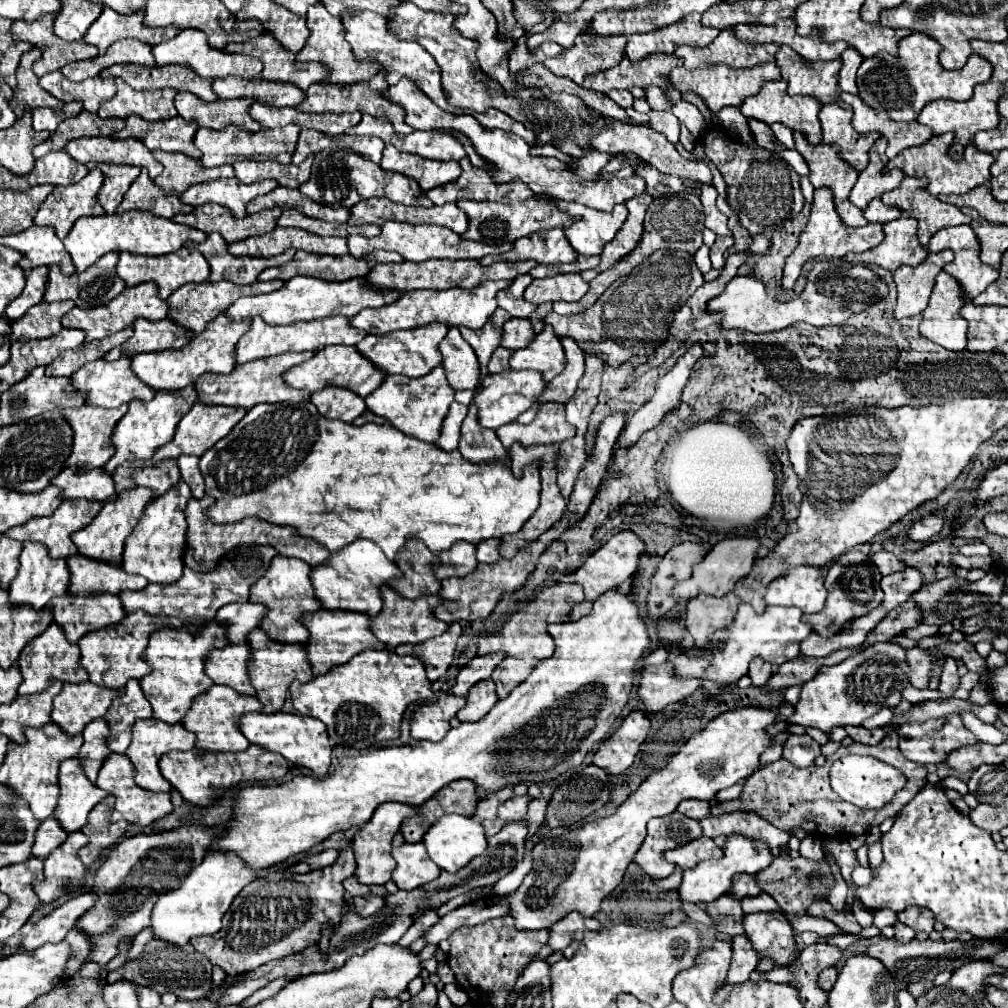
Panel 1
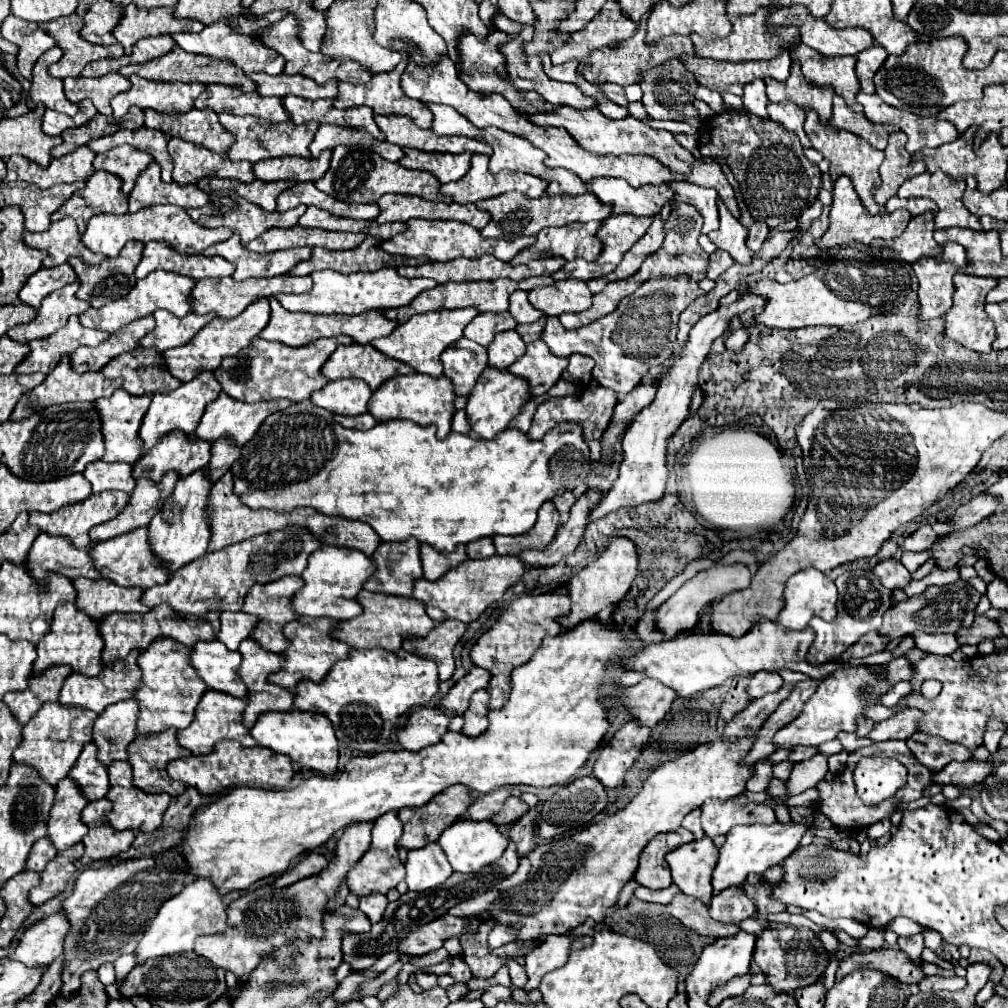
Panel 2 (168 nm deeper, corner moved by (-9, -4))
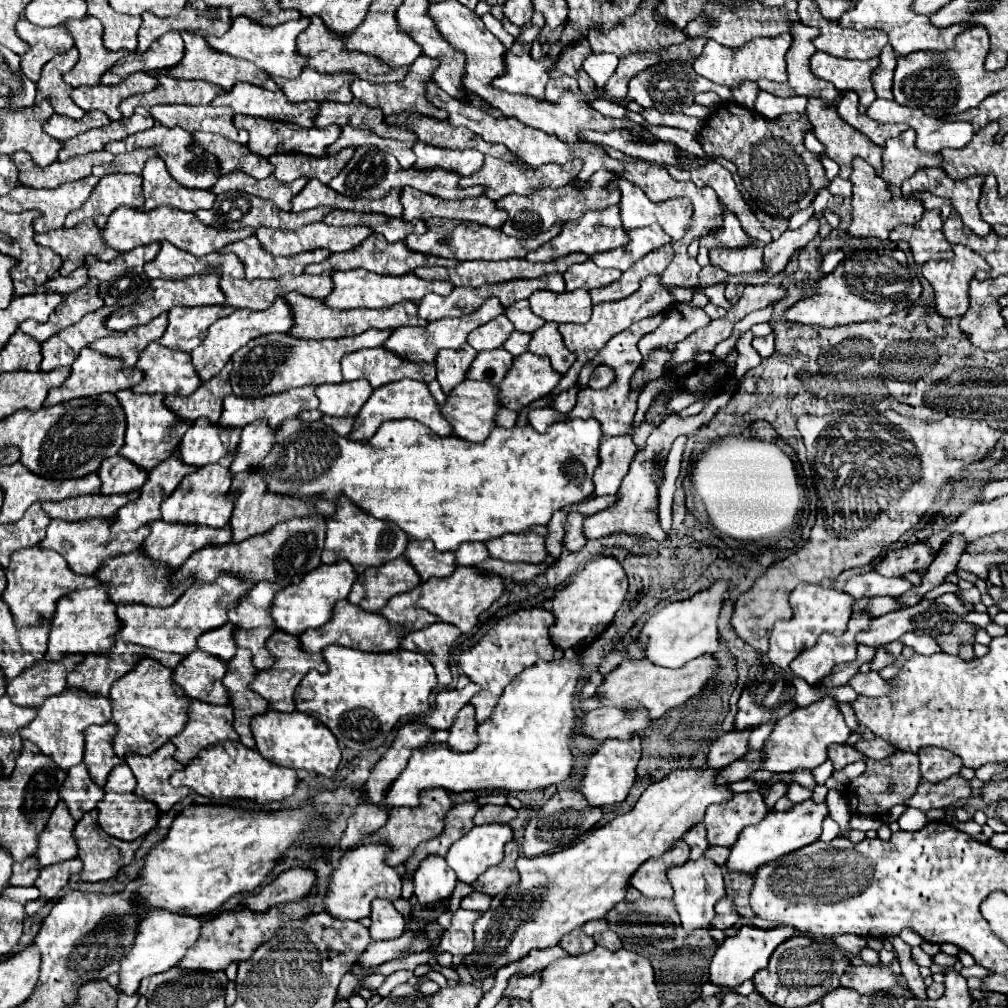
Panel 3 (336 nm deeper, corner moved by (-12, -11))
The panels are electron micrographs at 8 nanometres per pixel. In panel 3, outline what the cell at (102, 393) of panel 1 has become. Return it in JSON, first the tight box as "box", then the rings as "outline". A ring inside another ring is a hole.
{"box":[132,342,200,396],"outline":[[[158,342],[146,346],[134,368],[144,374],[142,382],[132,388],[138,394],[160,392],[188,396],[200,386],[200,378],[194,374],[190,364],[190,354],[174,352]]]}

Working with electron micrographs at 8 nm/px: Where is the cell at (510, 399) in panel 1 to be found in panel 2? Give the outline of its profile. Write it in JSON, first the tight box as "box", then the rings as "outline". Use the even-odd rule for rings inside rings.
{"box":[465,369,531,439],"outline":[[[485,369],[481,377],[477,379],[477,385],[473,387],[473,393],[467,397],[465,413],[467,421],[473,429],[475,435],[483,439],[493,439],[497,433],[505,431],[509,427],[509,421],[521,411],[521,407],[531,399],[529,395],[529,385],[521,377],[509,373],[509,371],[499,371],[499,369]]]}

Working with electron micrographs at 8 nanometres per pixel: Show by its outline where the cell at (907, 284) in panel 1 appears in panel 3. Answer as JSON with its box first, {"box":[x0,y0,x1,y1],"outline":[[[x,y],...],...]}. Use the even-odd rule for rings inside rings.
{"box":[922,246,988,318],"outline":[[[954,246],[954,258],[952,260],[932,260],[932,262],[926,262],[922,266],[922,276],[930,282],[930,286],[934,288],[934,296],[936,296],[936,312],[942,316],[942,318],[954,318],[954,316],[962,316],[966,310],[968,310],[968,282],[972,280],[974,272],[978,268],[984,268],[988,270],[988,264],[986,260],[972,252],[970,248],[964,248],[964,246]]]}

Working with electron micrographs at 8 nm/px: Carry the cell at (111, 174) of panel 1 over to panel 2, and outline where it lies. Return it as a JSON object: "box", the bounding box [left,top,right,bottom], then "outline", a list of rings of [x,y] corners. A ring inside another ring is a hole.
{"box":[93,145,151,193],"outline":[[[131,145],[113,147],[107,153],[97,155],[93,161],[94,169],[103,169],[117,175],[123,181],[123,193],[131,193],[139,173],[151,163],[149,153],[133,149]]]}

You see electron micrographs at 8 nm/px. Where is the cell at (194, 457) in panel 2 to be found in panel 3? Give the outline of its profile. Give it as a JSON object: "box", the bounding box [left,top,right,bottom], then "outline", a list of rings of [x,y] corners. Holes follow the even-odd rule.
{"box":[172,420,240,468],"outline":[[[196,420],[172,454],[176,454],[184,464],[202,468],[234,452],[238,438],[240,430],[232,432],[230,428],[230,432],[224,432],[224,428],[208,424],[208,420]]]}

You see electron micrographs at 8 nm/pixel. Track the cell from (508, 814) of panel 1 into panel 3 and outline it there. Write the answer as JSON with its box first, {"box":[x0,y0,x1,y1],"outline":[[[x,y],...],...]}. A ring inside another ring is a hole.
{"box":[474,804,518,824],"outline":[[[486,804],[480,808],[480,812],[474,816],[474,824],[510,824],[518,816],[518,810],[512,806],[492,806]]]}

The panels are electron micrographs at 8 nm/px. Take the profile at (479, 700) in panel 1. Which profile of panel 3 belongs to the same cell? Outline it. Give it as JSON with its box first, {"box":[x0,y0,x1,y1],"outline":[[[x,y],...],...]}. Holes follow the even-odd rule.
{"box":[446,704,478,752],"outline":[[[468,704],[458,712],[456,724],[452,724],[450,738],[446,742],[450,744],[450,748],[456,748],[458,752],[470,752],[478,744],[476,728],[478,728],[478,724],[474,718],[474,706]]]}

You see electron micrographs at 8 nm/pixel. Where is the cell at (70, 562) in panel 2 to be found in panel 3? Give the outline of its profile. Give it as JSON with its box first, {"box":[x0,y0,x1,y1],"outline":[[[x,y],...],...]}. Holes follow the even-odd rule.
{"box":[40,520,148,576],"outline":[[[52,520],[46,528],[46,538],[40,542],[40,548],[56,550],[58,554],[64,556],[68,562],[68,568],[80,576],[92,576],[96,574],[108,558],[120,556],[120,554],[130,554],[140,546],[140,540],[148,536],[148,528],[138,528],[136,532],[110,532],[110,524],[102,520],[88,520],[88,522],[78,522],[78,524],[68,524],[64,520]]]}

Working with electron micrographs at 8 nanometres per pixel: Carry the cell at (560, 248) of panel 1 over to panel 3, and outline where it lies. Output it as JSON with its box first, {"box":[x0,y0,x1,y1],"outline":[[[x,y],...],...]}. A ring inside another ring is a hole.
{"box":[526,206,628,262],"outline":[[[612,206],[612,208],[606,208],[604,212],[588,212],[588,216],[584,216],[584,218],[564,224],[556,238],[552,238],[544,248],[540,248],[536,252],[530,252],[526,258],[540,262],[540,260],[556,260],[560,256],[568,256],[568,254],[574,254],[574,252],[584,252],[586,256],[594,256],[598,252],[614,250],[614,248],[618,248],[626,242],[628,242],[628,236],[624,232],[622,224],[620,224],[618,206]]]}

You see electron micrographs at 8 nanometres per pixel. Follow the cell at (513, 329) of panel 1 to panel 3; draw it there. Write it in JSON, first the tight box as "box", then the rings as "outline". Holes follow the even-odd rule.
{"box":[468,348,514,384],"outline":[[[496,348],[492,352],[480,352],[476,360],[472,362],[472,374],[468,374],[470,380],[486,380],[490,384],[500,384],[508,370],[514,364],[514,356],[506,348]]]}

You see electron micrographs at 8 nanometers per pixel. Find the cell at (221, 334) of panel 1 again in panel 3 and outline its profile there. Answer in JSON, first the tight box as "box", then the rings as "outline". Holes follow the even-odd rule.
{"box":[190,298,292,382],"outline":[[[278,298],[270,308],[262,310],[262,312],[232,312],[230,316],[216,320],[208,328],[208,336],[202,340],[202,344],[190,352],[192,366],[194,366],[196,374],[200,376],[200,380],[206,382],[212,376],[216,376],[226,366],[230,356],[236,350],[240,350],[244,344],[248,344],[252,338],[258,338],[264,334],[274,334],[274,332],[286,332],[288,328],[292,328],[292,314],[288,312],[288,304],[284,304],[284,298]]]}

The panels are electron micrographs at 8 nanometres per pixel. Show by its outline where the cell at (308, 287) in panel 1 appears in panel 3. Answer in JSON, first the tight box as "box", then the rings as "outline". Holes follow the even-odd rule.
{"box":[324,270,452,310],"outline":[[[348,270],[348,272],[334,272],[334,290],[330,296],[324,298],[324,304],[334,310],[348,310],[348,308],[388,308],[398,302],[410,300],[418,302],[422,296],[434,292],[434,294],[450,294],[452,284],[448,282],[424,282],[412,274],[404,276],[384,276],[384,274],[374,274],[368,270]]]}

